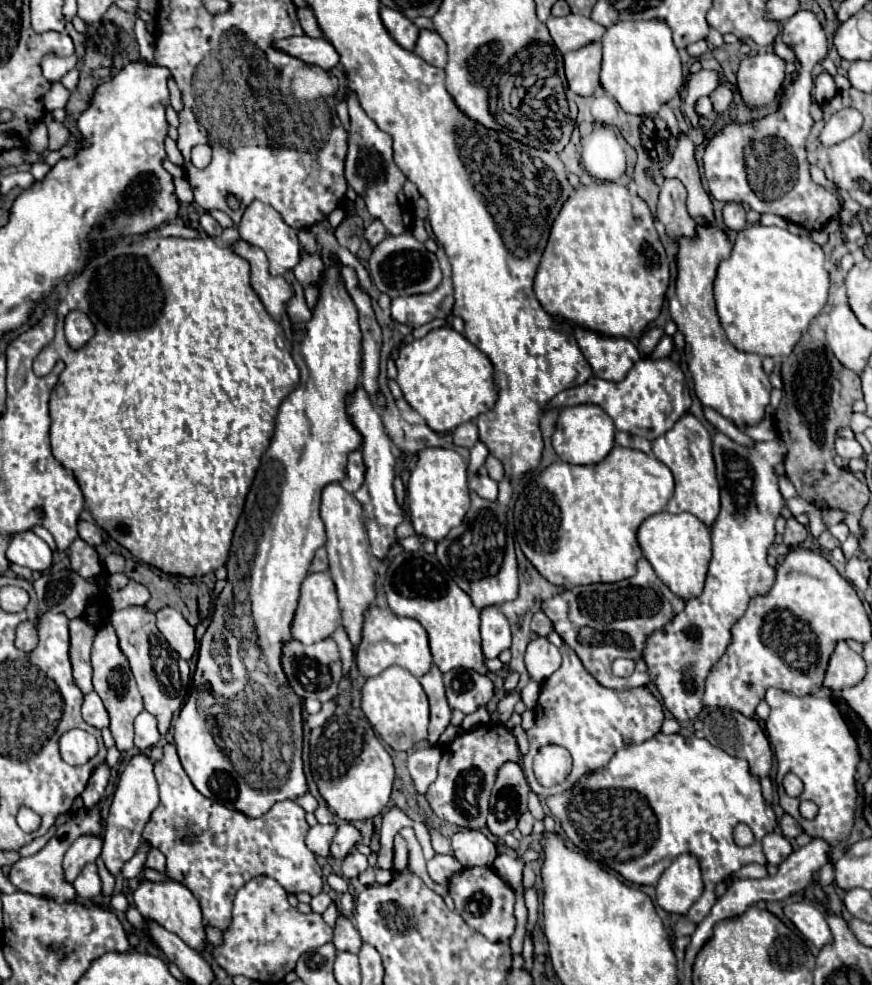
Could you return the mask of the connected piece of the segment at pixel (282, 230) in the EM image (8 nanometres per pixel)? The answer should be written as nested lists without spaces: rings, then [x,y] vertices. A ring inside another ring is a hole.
[[[253,201],[245,213],[243,213],[243,221],[239,225],[239,235],[243,241],[259,247],[265,251],[267,259],[269,259],[269,271],[271,275],[285,275],[287,271],[291,271],[299,259],[301,259],[301,247],[297,241],[297,231],[293,227],[289,227],[281,215],[277,215],[277,211],[273,211],[273,207],[267,207],[261,201]]]

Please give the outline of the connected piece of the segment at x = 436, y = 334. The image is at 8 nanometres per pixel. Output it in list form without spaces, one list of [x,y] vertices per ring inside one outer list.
[[[451,327],[433,329],[423,339],[407,343],[399,351],[397,371],[397,383],[405,401],[439,433],[453,431],[461,423],[489,411],[497,399],[491,361]]]

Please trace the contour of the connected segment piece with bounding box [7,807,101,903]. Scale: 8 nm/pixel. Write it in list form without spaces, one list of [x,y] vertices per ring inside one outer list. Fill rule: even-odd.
[[[85,807],[85,809],[75,811],[71,815],[71,819],[57,829],[57,833],[47,841],[47,845],[41,851],[37,851],[31,857],[21,857],[17,863],[13,863],[7,879],[19,891],[25,891],[25,893],[31,893],[31,895],[39,895],[39,897],[45,897],[45,899],[51,899],[51,901],[57,901],[57,903],[75,901],[77,891],[73,891],[73,885],[69,881],[65,881],[63,855],[77,837],[81,837],[81,835],[99,835],[99,831],[101,831],[101,823],[99,823],[97,807],[91,807],[91,809]]]

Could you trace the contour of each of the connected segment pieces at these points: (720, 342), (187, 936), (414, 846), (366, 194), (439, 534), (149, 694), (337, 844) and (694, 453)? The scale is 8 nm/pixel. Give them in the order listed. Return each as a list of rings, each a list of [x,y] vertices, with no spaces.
[[[697,223],[695,237],[677,239],[677,281],[675,297],[669,299],[669,313],[677,329],[685,335],[684,360],[699,401],[731,419],[735,425],[755,425],[765,415],[773,387],[761,367],[761,357],[739,351],[729,343],[713,299],[717,267],[731,253],[731,247],[727,233],[715,223]]]
[[[169,877],[159,883],[153,883],[149,879],[141,879],[139,887],[133,893],[133,901],[145,919],[155,919],[161,927],[165,927],[167,931],[173,931],[175,935],[185,939],[185,943],[189,943],[189,947],[193,947],[195,951],[201,951],[205,947],[207,939],[205,939],[203,923],[201,923],[199,903],[183,883],[177,883]]]
[[[405,827],[405,829],[401,829],[401,831],[399,831],[399,835],[401,835],[401,837],[407,841],[409,870],[415,873],[417,877],[421,877],[429,889],[433,889],[437,895],[445,897],[445,895],[447,895],[447,887],[437,885],[437,883],[435,883],[435,881],[429,877],[427,867],[425,867],[425,858],[421,845],[419,844],[419,841],[417,841],[417,837],[415,837],[413,829],[411,829],[411,827]]]
[[[353,93],[347,95],[347,107],[349,107],[349,131],[347,131],[347,157],[345,157],[345,179],[347,185],[353,187],[357,195],[365,199],[367,211],[371,217],[379,219],[387,235],[401,235],[403,229],[409,229],[413,223],[413,211],[409,205],[409,199],[403,193],[405,175],[393,161],[393,149],[391,149],[391,137],[383,133],[369,115],[365,115],[363,107],[359,105],[357,97]]]
[[[427,447],[417,453],[417,467],[411,471],[407,483],[409,515],[417,535],[431,541],[441,541],[453,527],[461,525],[461,519],[469,511],[469,489],[467,489],[467,463],[453,449]]]
[[[131,605],[121,611],[111,613],[111,625],[119,637],[121,651],[127,655],[137,687],[143,695],[145,709],[155,715],[159,723],[159,733],[165,735],[171,727],[173,715],[181,709],[187,691],[189,691],[189,665],[183,661],[165,641],[165,637],[157,629],[155,613],[145,605]]]
[[[351,823],[339,825],[339,831],[331,843],[331,857],[333,859],[345,859],[355,849],[355,845],[359,841],[361,841],[361,833]]]
[[[691,413],[683,415],[663,437],[653,441],[653,453],[663,461],[675,477],[675,501],[681,511],[693,513],[707,527],[711,527],[720,511],[721,489],[715,477],[715,463],[711,453],[709,431]]]

